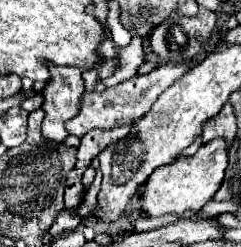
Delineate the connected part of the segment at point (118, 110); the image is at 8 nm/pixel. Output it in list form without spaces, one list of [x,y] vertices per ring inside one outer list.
[[[164,64],[164,66],[156,68],[156,70],[152,70],[150,74],[136,74],[134,78],[130,78],[130,80],[126,80],[126,82],[114,86],[114,88],[108,88],[102,94],[98,94],[98,92],[84,92],[78,116],[74,116],[66,124],[68,132],[78,136],[78,138],[82,138],[84,134],[88,134],[90,130],[96,130],[96,128],[110,130],[110,128],[116,128],[116,126],[132,124],[134,120],[142,118],[150,110],[150,106],[156,102],[156,98],[168,86],[172,86],[178,78],[182,78],[190,66],[192,64]]]

